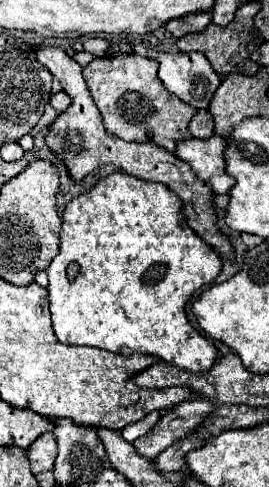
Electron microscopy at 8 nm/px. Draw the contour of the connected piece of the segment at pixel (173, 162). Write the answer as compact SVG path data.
M38 47L36 57L54 77L58 77L60 85L64 87L64 93L68 93L72 99L70 107L54 119L54 123L50 125L48 135L46 135L48 149L52 153L56 153L60 157L60 161L66 165L70 179L74 183L78 183L90 171L112 163L122 173L128 173L128 175L134 175L134 177L140 177L146 181L162 183L180 197L182 215L184 215L188 227L192 227L218 253L224 253L232 259L232 245L230 245L228 237L222 235L222 231L216 227L216 215L214 215L214 209L210 205L210 197L212 197L210 185L204 183L202 179L198 179L192 173L192 167L188 163L184 163L174 153L166 151L164 147L154 145L154 143L128 143L128 141L122 141L120 137L108 133L102 125L102 115L94 103L92 95L90 95L90 89L86 87L86 81L82 77L82 67L72 57L68 57L62 49Z

